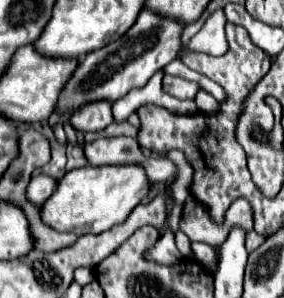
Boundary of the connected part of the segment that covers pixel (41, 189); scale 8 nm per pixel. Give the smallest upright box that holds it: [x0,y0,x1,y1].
[27,174,57,204]

